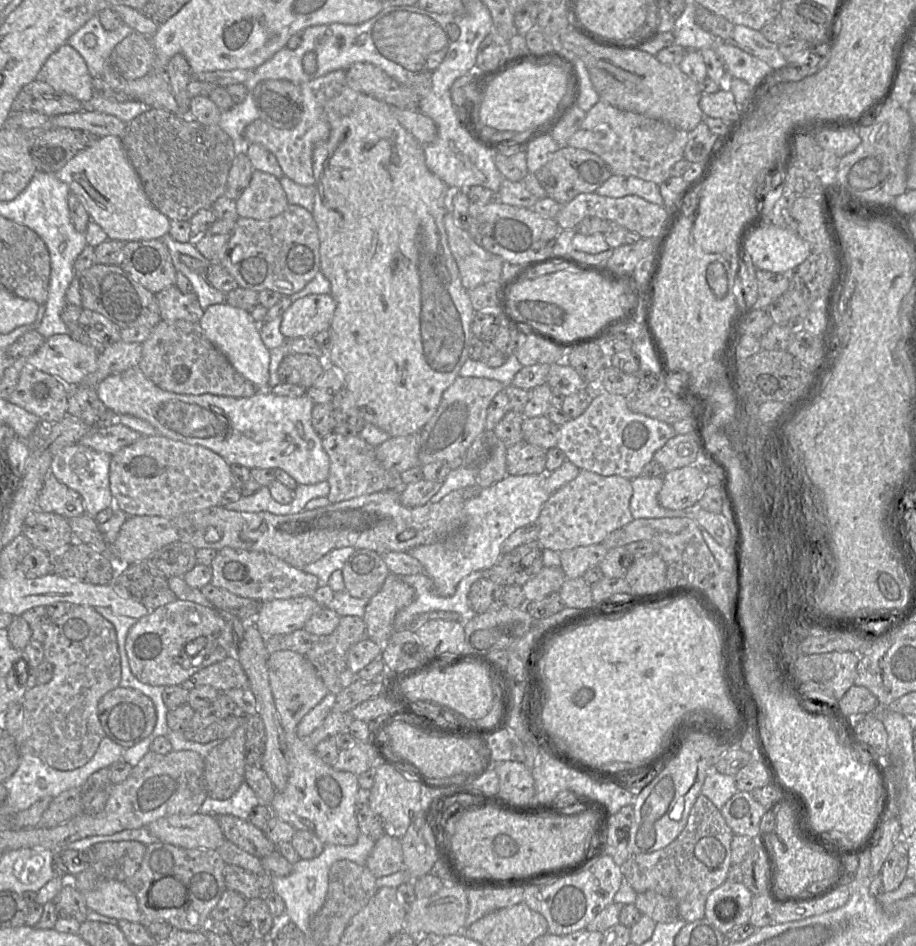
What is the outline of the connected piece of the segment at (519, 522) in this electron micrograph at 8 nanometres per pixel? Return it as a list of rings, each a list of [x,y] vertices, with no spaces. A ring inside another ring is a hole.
[[[507,474],[490,487],[479,488],[477,494],[465,501],[466,522],[459,530],[437,543],[415,547],[408,553],[421,563],[436,593],[450,597],[464,577],[473,571],[487,571],[497,563],[503,554],[503,542],[518,528],[537,522],[550,495],[543,488],[543,475]]]

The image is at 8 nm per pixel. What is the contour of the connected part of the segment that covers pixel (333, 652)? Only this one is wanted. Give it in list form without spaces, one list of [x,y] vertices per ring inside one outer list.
[[[343,616],[340,617],[338,627],[331,634],[321,637],[305,654],[330,693],[337,695],[356,679],[348,666],[347,655],[349,649],[365,637],[366,625],[363,618]]]

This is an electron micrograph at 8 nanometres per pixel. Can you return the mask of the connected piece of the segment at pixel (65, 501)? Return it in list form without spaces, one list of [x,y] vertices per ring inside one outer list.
[[[49,472],[38,497],[38,510],[71,519],[85,514],[85,503],[78,492]]]

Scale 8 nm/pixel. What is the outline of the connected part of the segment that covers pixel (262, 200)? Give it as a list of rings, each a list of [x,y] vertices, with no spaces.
[[[254,170],[251,181],[236,200],[239,217],[268,220],[287,207],[286,194],[279,180],[266,172]]]

